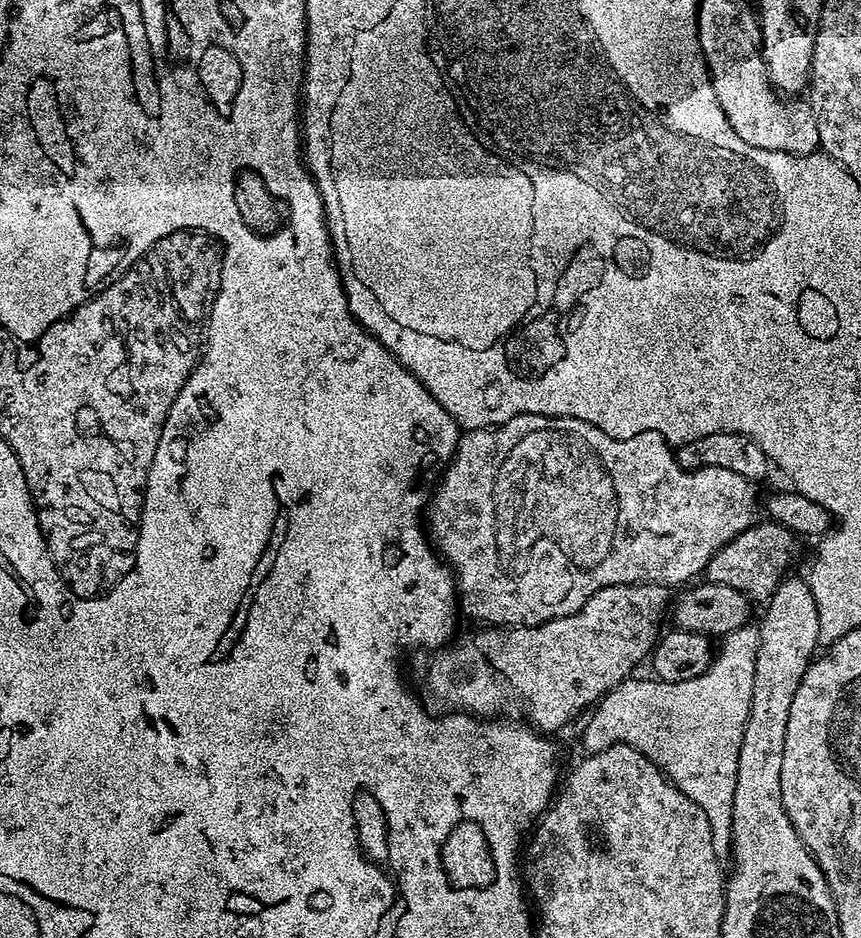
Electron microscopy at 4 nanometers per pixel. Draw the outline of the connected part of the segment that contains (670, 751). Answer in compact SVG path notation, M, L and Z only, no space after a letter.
M739 628L719 641L712 665L698 678L671 684L659 678L623 680L607 692L591 709L584 728L584 752L601 752L615 744L629 744L659 762L668 779L706 814L714 838L714 852L724 862L732 854L732 811L736 784L739 782L739 762L743 750L744 731L752 710L755 694L756 651L760 645L760 629Z

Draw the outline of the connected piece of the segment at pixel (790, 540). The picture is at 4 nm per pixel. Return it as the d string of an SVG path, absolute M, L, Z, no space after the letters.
M757 522L747 528L738 538L734 538L710 558L706 576L711 583L734 586L734 590L745 592L753 601L764 602L780 581L789 575L792 555L796 552L797 537L787 528L775 522Z

